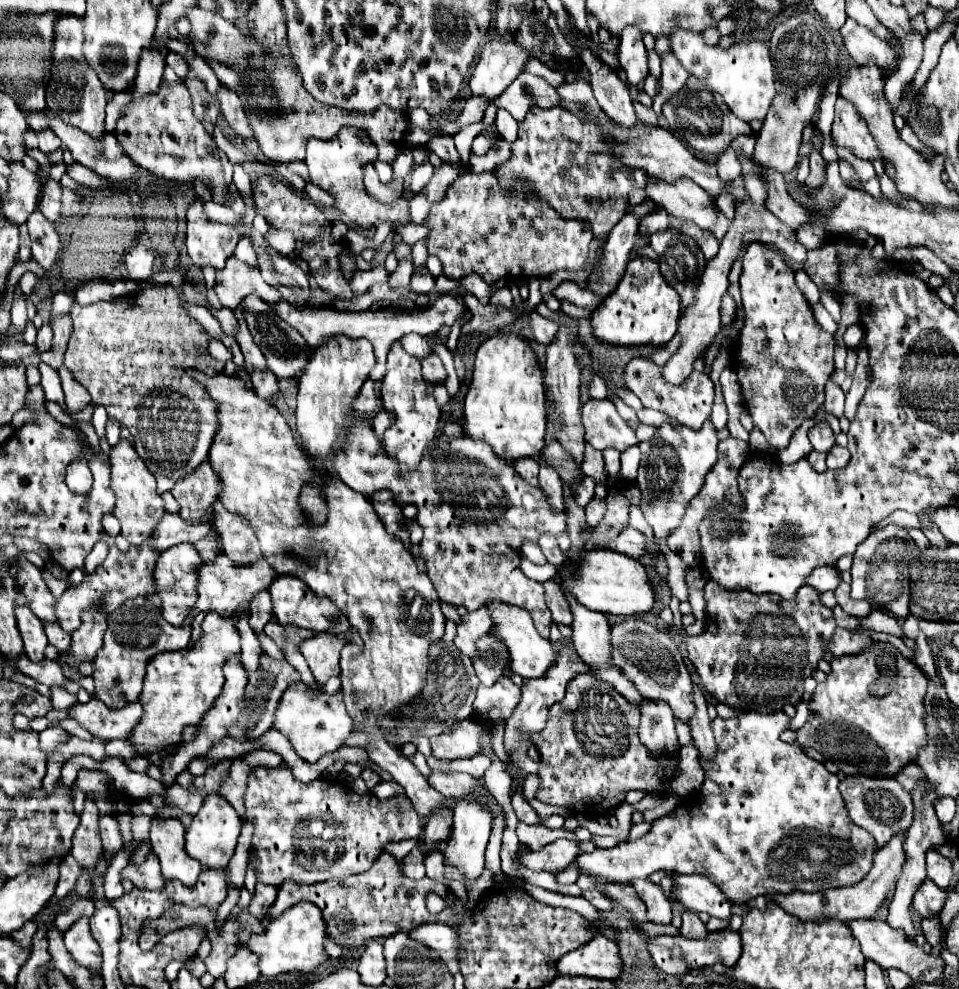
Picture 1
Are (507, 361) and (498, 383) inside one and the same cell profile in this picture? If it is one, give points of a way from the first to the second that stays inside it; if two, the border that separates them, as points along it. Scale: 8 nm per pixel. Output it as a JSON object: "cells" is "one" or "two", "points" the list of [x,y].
{"cells":"one","points":[[508,372]]}

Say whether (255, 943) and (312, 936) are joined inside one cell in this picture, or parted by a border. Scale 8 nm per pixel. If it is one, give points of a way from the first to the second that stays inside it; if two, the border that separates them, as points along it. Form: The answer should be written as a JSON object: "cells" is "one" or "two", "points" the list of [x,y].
{"cells":"one","points":[[284,944]]}

